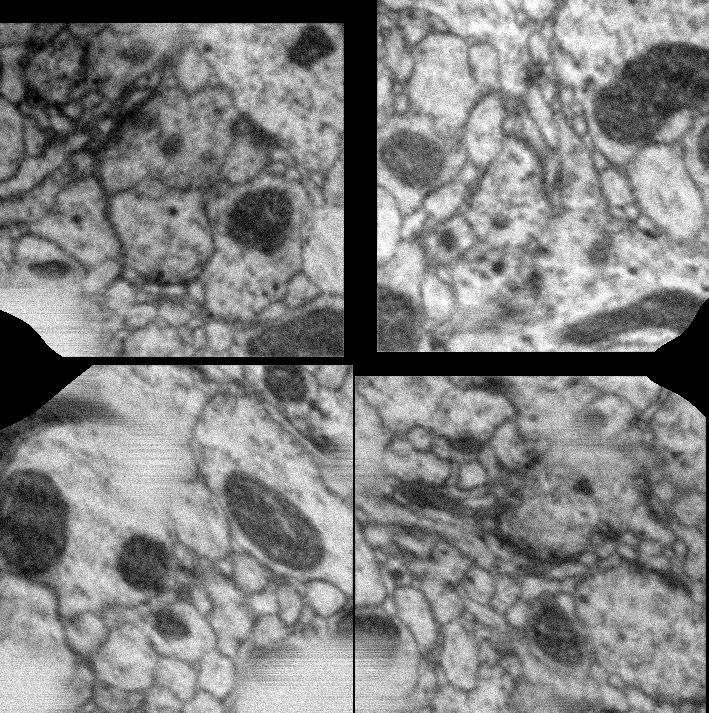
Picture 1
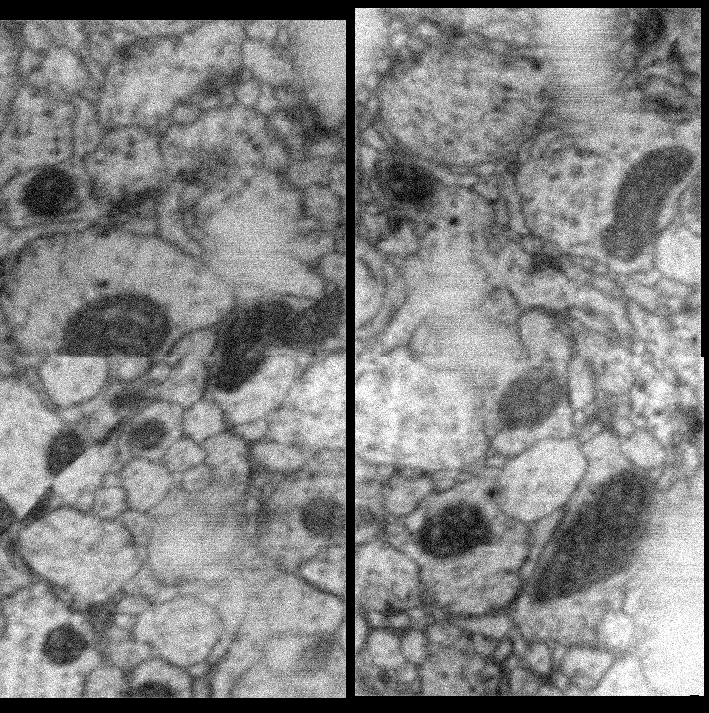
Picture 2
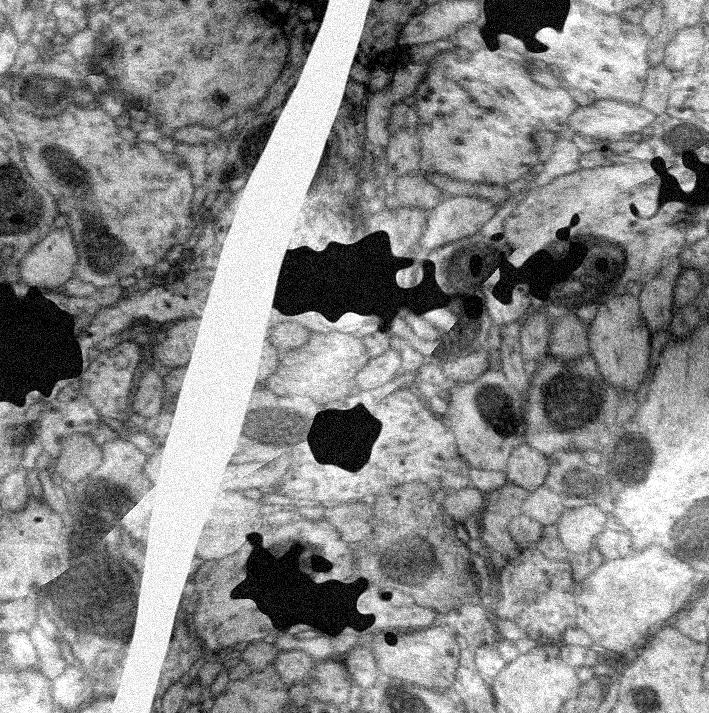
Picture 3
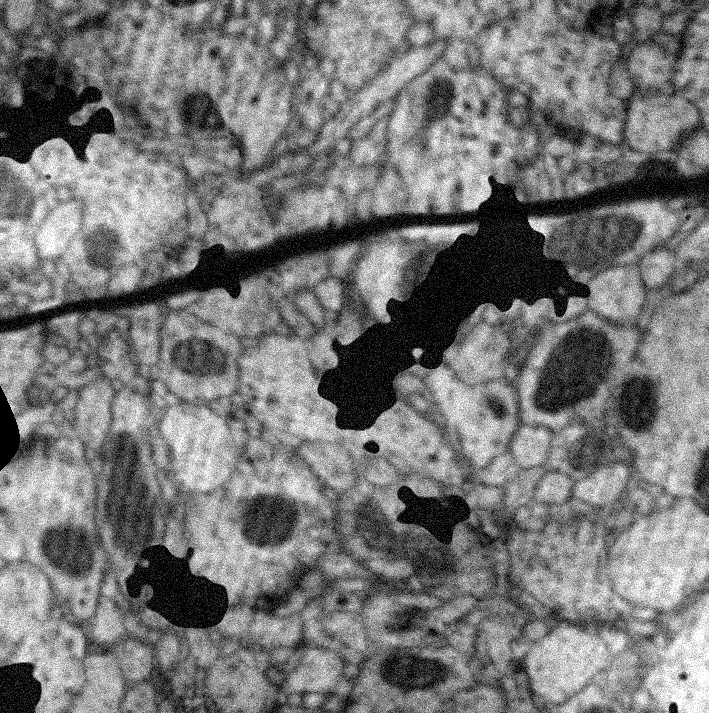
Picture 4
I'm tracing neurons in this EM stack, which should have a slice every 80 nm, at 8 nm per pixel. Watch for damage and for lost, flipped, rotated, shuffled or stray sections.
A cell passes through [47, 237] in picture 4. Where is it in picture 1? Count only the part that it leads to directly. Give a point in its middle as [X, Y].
[667, 194]

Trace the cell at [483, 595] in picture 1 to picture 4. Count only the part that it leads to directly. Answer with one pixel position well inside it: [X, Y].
[388, 198]

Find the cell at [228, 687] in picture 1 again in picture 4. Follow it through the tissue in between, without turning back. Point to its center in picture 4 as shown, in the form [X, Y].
[530, 447]

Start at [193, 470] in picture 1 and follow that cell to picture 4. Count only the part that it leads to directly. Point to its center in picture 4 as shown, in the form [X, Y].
[656, 268]

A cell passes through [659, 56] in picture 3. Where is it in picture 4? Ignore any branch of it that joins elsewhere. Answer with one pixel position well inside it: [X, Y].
[647, 20]

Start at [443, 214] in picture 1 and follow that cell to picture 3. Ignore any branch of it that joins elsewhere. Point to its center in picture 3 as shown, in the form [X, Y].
[149, 394]

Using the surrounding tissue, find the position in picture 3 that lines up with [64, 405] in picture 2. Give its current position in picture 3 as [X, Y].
[631, 397]

